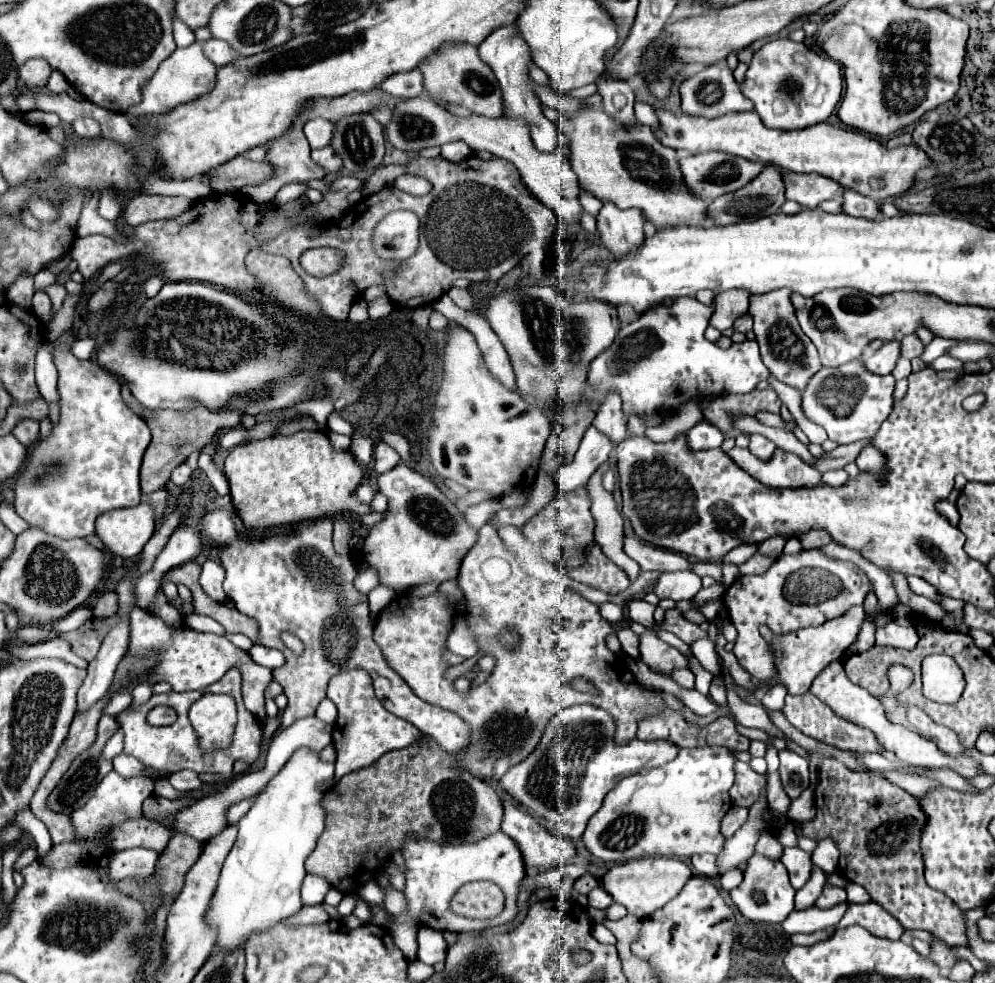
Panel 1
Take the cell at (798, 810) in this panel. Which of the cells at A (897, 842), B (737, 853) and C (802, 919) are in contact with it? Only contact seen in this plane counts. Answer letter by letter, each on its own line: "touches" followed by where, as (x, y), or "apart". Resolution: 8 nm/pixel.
A: touches (815, 809)
B: apart
C: apart

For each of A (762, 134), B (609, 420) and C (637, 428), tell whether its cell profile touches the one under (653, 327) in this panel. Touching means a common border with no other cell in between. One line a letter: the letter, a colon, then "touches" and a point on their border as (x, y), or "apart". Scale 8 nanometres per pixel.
A: apart
B: touches (620, 398)
C: touches (637, 413)

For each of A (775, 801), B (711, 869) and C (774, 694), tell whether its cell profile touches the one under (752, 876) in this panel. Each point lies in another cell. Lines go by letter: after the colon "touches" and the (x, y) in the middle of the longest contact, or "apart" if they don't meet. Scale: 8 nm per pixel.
A: apart
B: apart
C: apart

